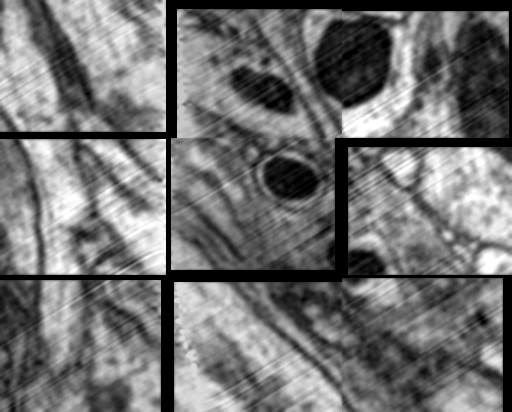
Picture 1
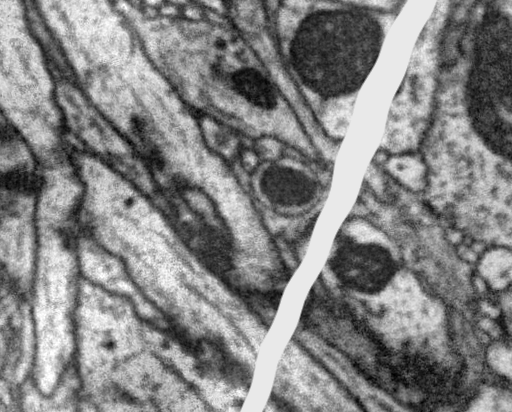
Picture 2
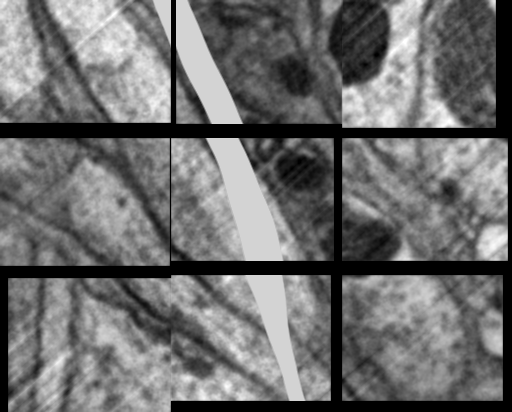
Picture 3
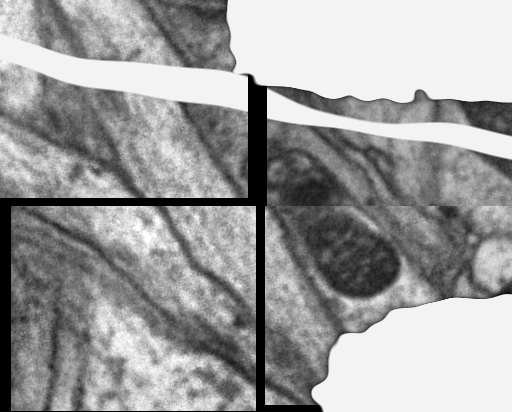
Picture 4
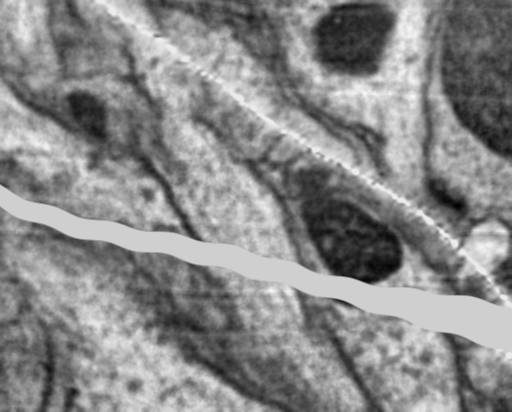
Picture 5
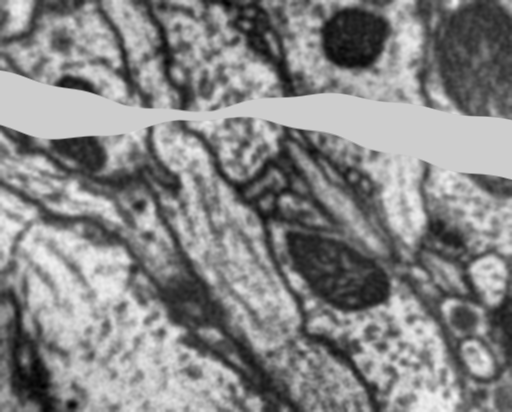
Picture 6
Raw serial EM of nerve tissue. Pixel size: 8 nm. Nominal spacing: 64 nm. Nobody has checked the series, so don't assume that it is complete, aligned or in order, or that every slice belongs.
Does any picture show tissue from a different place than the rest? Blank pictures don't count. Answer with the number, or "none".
none

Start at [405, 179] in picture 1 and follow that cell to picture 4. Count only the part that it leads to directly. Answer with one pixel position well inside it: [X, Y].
[386, 166]

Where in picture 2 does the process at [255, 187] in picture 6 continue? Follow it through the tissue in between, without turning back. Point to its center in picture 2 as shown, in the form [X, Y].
[249, 160]

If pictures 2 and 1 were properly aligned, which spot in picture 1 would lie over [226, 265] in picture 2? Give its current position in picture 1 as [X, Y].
[234, 259]

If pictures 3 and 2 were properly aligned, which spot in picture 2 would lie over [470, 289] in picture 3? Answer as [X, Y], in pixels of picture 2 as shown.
[477, 309]

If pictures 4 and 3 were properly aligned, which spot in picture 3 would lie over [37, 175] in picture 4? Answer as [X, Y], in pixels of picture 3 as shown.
[36, 165]

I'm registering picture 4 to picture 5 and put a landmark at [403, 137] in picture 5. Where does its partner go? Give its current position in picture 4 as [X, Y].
[412, 160]

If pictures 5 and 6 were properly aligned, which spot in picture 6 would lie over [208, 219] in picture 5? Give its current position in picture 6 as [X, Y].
[198, 240]

